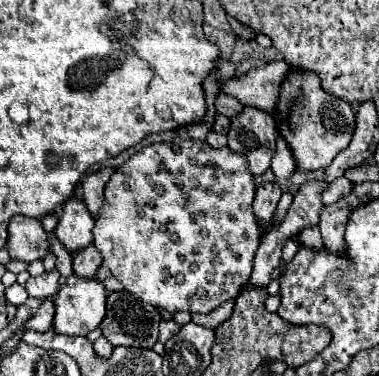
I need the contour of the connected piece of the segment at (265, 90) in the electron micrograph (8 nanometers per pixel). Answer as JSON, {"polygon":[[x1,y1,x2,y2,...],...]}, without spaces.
{"polygon":[[271,62,261,68,253,68,243,78,233,78,223,84,223,92,241,100,245,106,259,108,263,112,275,114,279,88,287,78,287,64]]}

